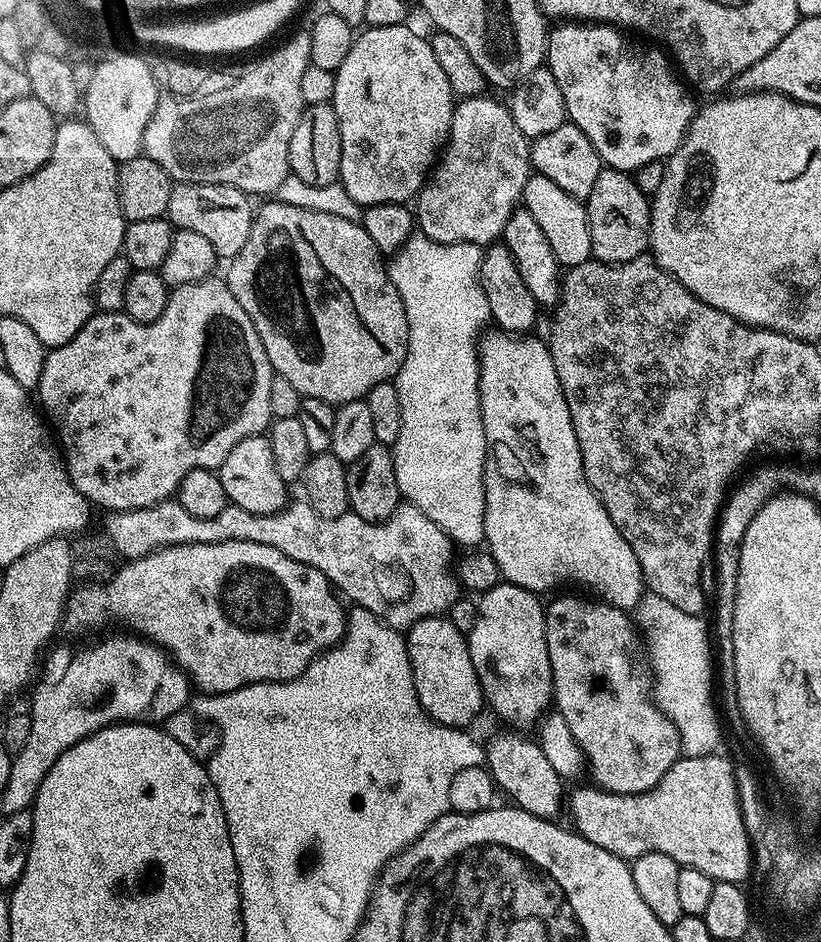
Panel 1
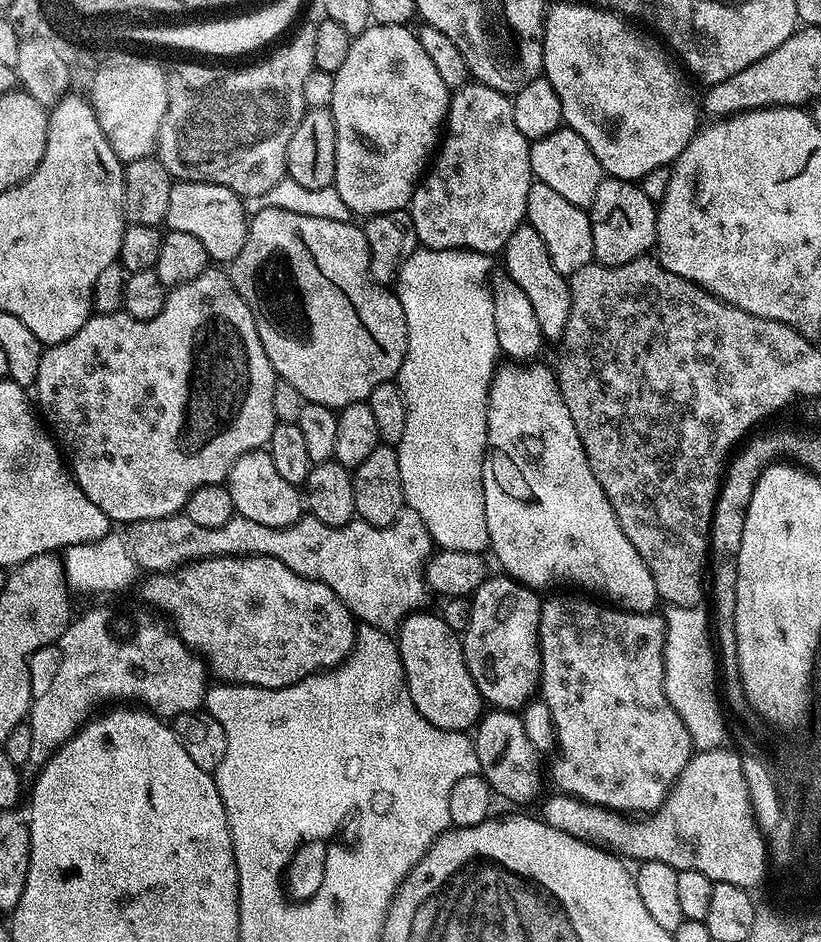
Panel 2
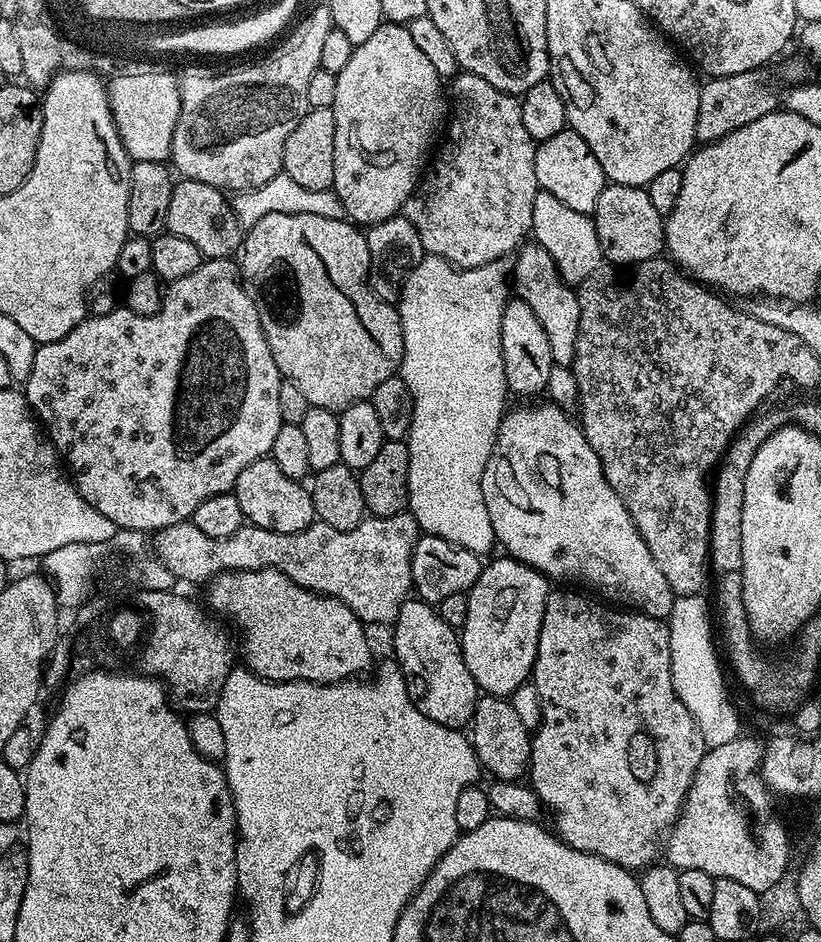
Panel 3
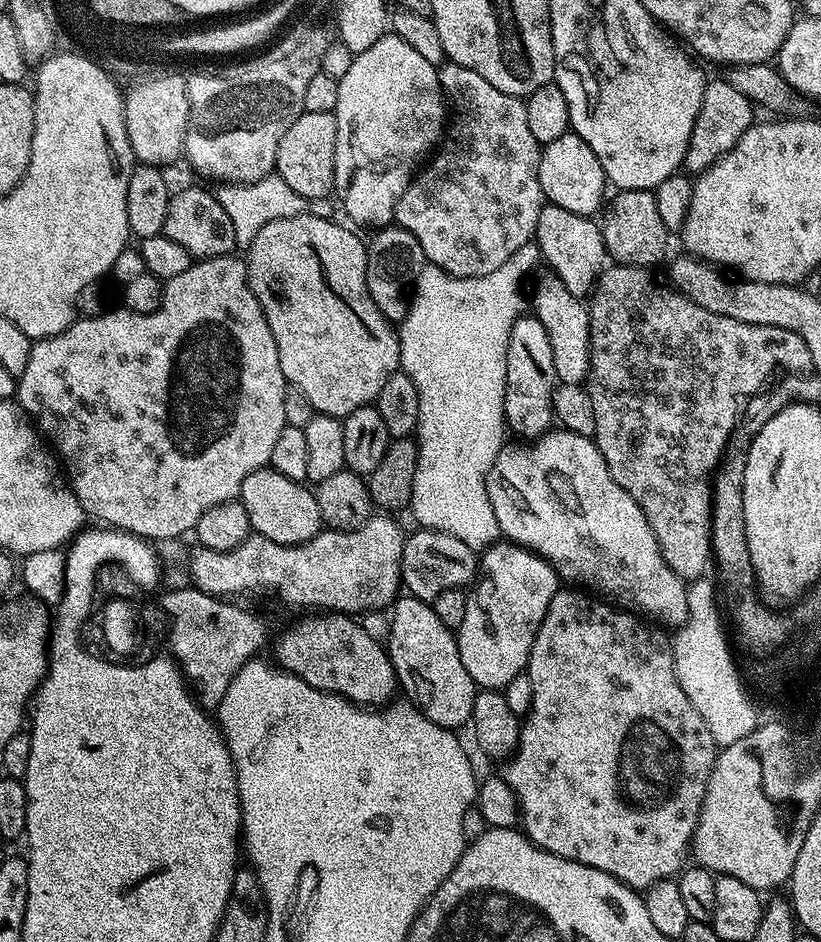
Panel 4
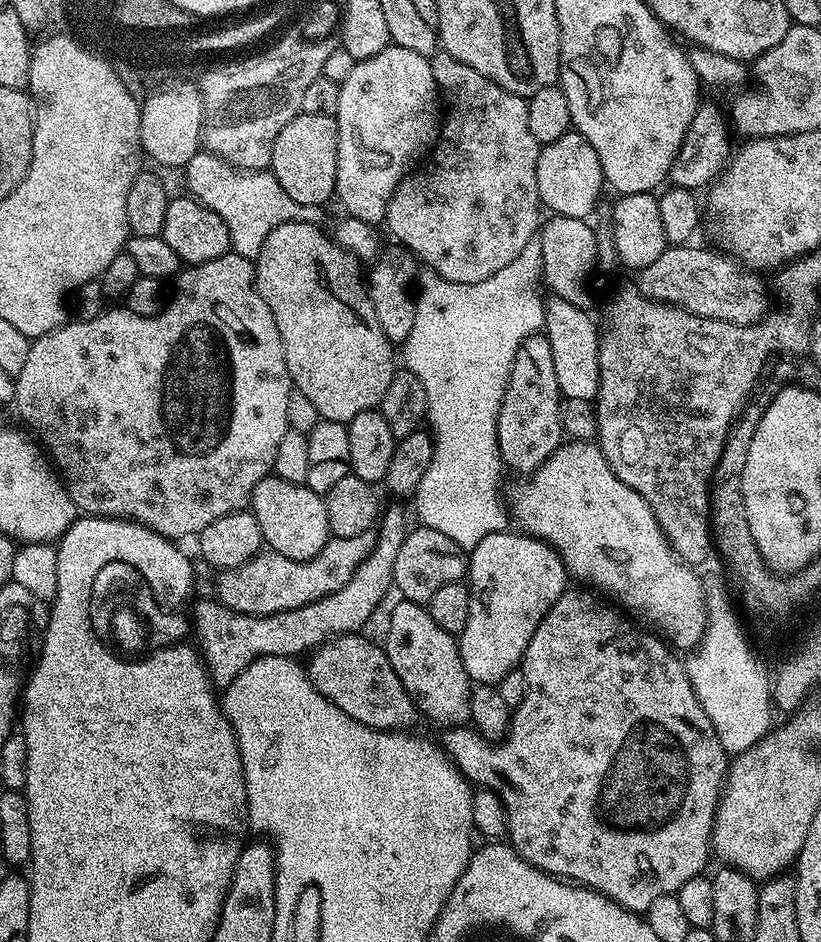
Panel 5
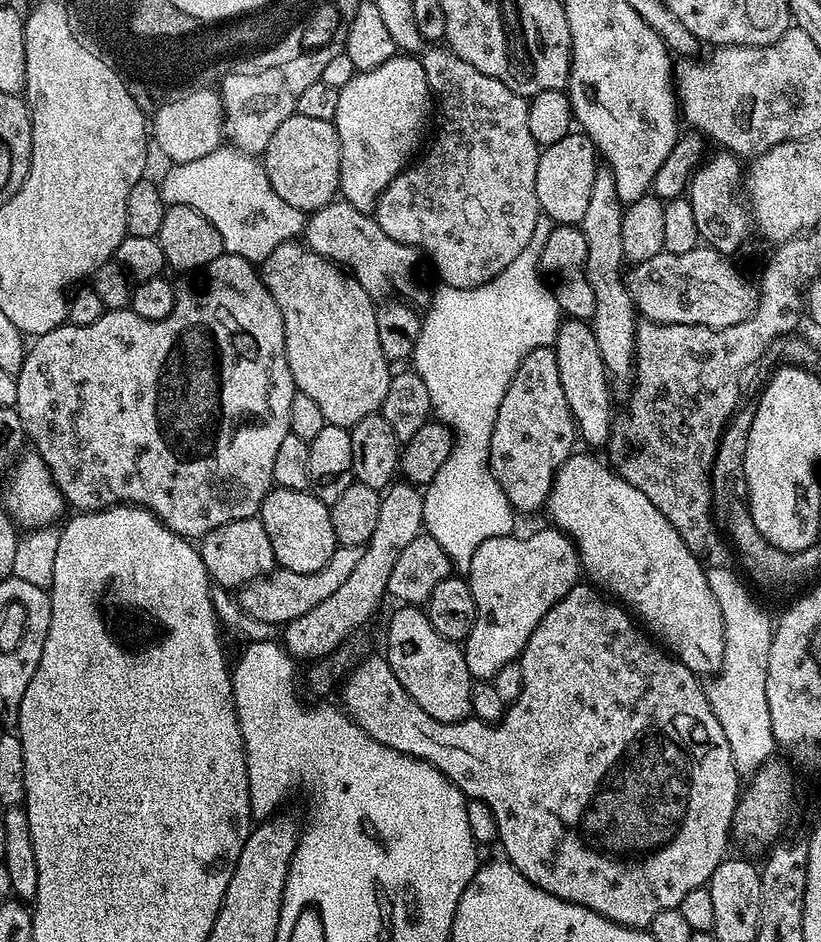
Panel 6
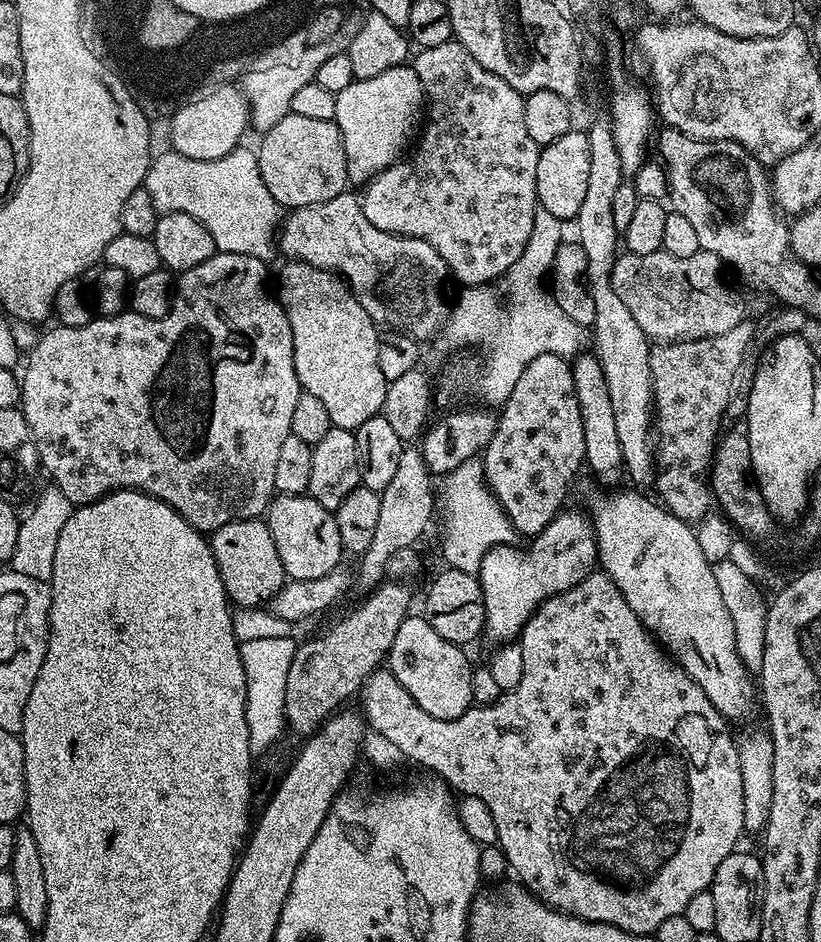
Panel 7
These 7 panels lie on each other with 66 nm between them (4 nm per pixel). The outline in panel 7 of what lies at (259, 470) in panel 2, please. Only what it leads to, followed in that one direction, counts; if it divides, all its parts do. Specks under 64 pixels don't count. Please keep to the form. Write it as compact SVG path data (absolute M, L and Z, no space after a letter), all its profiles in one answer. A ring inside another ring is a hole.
M273 495L268 504L266 523L270 534L274 534L274 546L278 546L278 558L282 558L288 580L322 578L322 574L330 574L330 570L341 563L342 549L333 509L322 506L314 497Z

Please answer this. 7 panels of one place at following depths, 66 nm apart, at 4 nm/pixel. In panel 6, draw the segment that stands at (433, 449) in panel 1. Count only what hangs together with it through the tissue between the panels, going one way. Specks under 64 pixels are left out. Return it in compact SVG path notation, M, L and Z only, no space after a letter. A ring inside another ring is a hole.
M541 214L538 222L534 226L534 234L530 234L530 242L526 242L526 246L522 249L522 254L518 254L518 258L514 258L514 262L510 262L510 266L506 266L506 270L502 270L494 278L490 278L485 284L479 284L473 288L449 288L440 286L440 289L432 296L432 305L428 308L428 313L424 312L420 322L420 333L418 334L418 342L412 351L411 367L421 376L422 381L426 384L427 393L432 403L431 411L434 413L435 419L439 423L445 424L452 431L454 437L452 449L446 458L446 462L442 462L441 469L434 474L434 478L423 489L424 498L424 527L423 531L434 538L434 542L438 542L438 546L442 546L442 550L446 550L446 554L450 558L453 569L457 573L466 574L470 570L470 562L474 558L474 550L478 550L478 546L482 546L482 542L486 542L486 538L494 538L495 536L513 535L518 519L517 513L514 511L512 503L506 498L506 494L502 490L502 486L498 486L498 482L492 473L492 467L488 465L490 458L490 438L494 434L494 422L498 418L498 406L502 406L502 398L506 398L506 390L510 386L510 382L514 378L514 374L518 370L520 361L526 359L534 350L546 348L555 345L556 335L562 323L562 313L558 302L555 300L555 294L551 287L546 283L545 277L542 275L541 260L543 258L543 250L546 247L546 240L549 238L553 223L550 217Z

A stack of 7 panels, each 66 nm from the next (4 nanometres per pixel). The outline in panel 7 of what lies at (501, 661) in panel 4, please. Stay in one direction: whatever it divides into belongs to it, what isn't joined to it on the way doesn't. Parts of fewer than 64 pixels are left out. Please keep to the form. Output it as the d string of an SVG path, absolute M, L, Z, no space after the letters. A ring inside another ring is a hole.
M561 510L556 513L554 519L539 532L531 537L529 548L512 548L511 543L495 544L482 558L478 579L480 581L480 593L484 599L484 631L485 637L489 636L496 642L512 642L520 635L520 631L526 626L526 622L538 610L543 600L549 600L559 592L570 590L578 586L598 564L596 539L592 533L591 521L578 512Z

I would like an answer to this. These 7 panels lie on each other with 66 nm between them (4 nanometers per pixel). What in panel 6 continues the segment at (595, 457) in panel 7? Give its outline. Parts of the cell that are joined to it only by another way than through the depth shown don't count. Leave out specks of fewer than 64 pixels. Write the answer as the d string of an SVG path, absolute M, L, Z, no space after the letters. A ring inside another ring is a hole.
M565 319L556 335L554 351L558 362L558 378L562 381L562 394L566 394L566 402L572 417L576 419L579 439L583 443L585 440L589 449L603 449L611 440L614 427L612 392L608 389L610 377L602 362L602 350L598 350L598 338L594 338L591 323L587 320Z

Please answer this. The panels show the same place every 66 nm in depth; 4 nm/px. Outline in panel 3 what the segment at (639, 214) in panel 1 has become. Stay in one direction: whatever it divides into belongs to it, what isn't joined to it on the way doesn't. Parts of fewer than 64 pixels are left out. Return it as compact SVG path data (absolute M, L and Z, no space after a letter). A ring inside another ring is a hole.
M609 183L598 198L594 213L598 242L602 246L604 260L612 266L635 266L647 260L657 259L665 251L665 217L654 210L650 194L644 188Z

